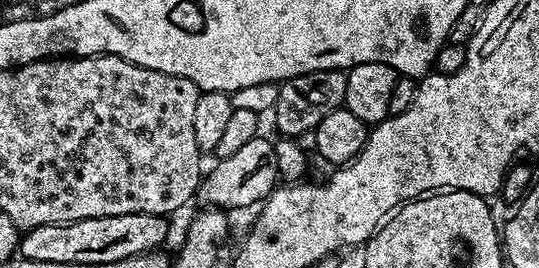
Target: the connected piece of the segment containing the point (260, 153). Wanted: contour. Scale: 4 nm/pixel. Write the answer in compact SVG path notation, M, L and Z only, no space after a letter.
M258 137L247 141L243 149L231 153L231 157L217 159L214 167L208 168L197 188L196 198L202 199L205 207L219 207L226 212L233 213L236 207L253 207L265 202L269 194L278 186L279 176L275 161L274 140Z

